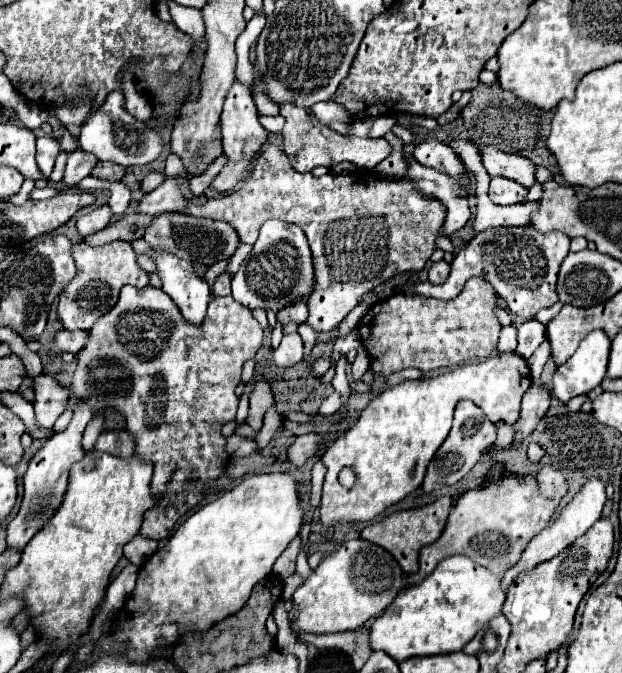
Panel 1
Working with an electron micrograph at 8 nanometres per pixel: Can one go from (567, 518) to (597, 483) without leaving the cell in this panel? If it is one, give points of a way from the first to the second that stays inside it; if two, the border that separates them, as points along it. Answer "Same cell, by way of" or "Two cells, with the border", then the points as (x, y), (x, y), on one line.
Same cell, by way of (588, 505)

